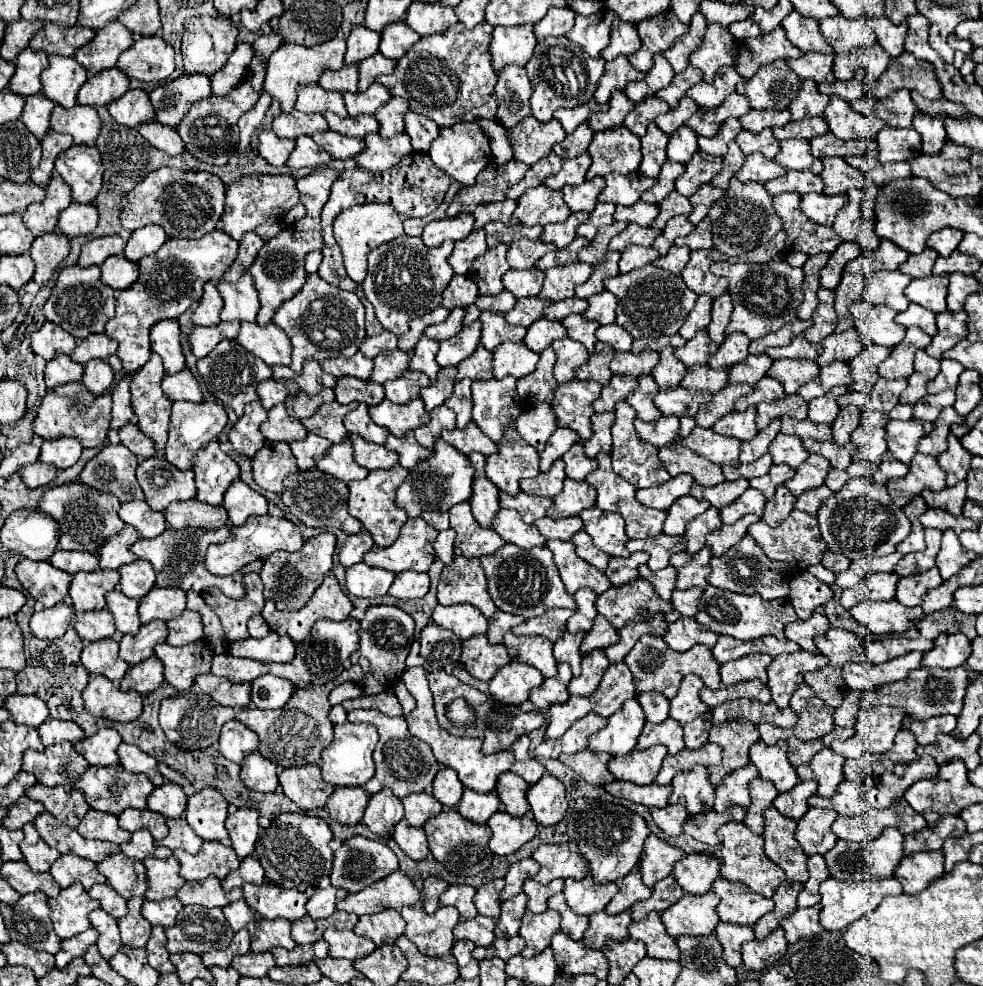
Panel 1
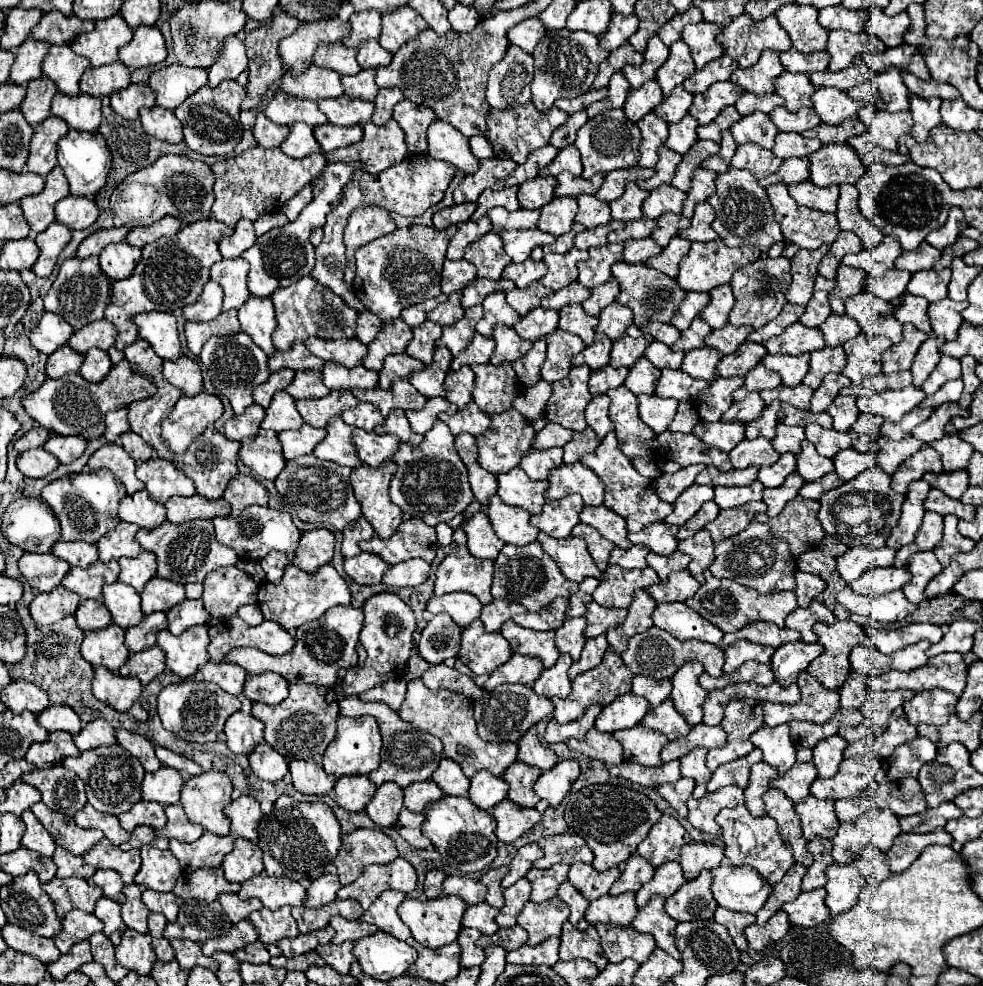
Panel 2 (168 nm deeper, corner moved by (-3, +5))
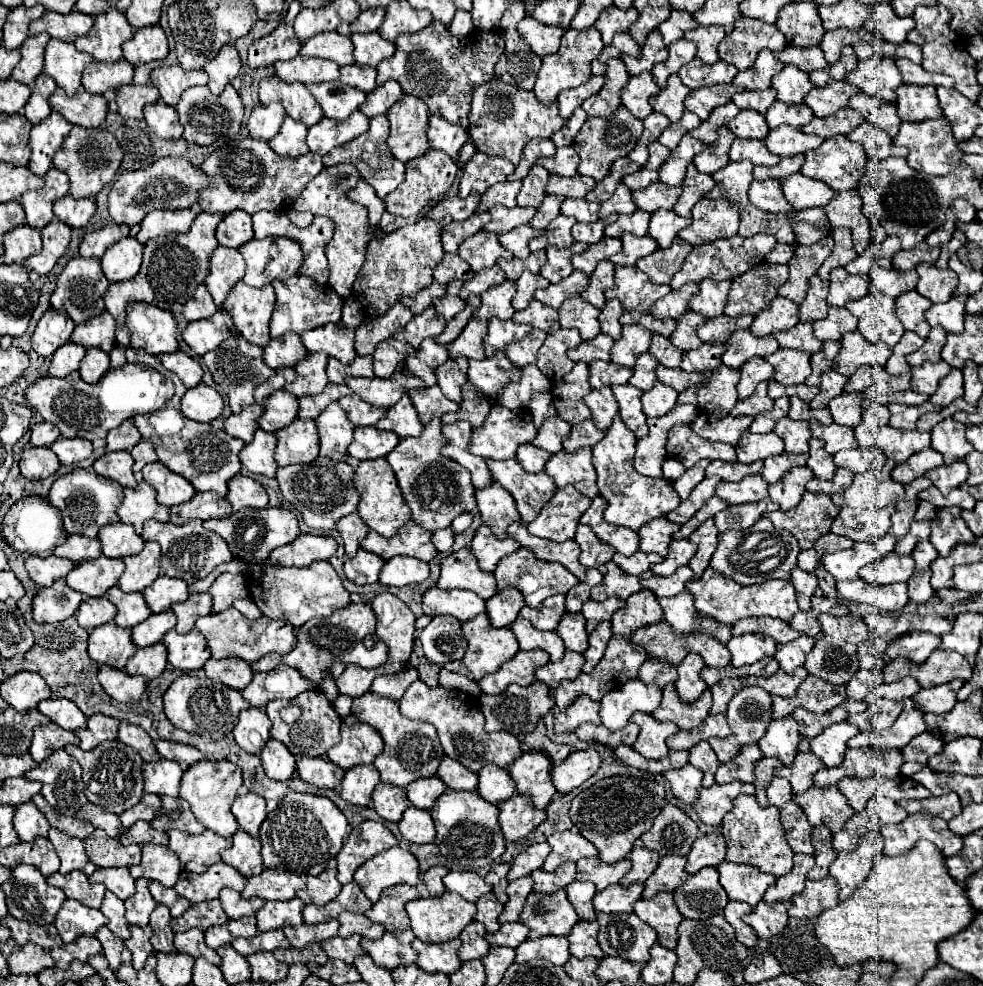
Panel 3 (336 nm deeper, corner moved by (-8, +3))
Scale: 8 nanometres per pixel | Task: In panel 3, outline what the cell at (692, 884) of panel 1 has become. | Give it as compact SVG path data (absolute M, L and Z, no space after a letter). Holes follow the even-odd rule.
M701 835L687 855L685 871L693 875L703 867L719 867L725 861L725 853L727 847L723 835Z

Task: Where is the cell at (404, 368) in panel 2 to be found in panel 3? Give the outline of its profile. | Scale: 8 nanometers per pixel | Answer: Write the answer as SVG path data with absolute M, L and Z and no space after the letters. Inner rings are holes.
M387 339L377 347L373 353L373 367L375 367L375 377L389 379L399 363L405 361L409 353L415 353L407 343L401 343L397 339Z

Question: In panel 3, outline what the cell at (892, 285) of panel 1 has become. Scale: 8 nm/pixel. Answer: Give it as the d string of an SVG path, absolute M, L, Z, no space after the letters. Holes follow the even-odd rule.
M873 267L869 271L871 277L871 291L879 291L889 297L899 297L911 289L915 289L917 283L917 273L915 271L895 271L895 269L883 269L883 267Z

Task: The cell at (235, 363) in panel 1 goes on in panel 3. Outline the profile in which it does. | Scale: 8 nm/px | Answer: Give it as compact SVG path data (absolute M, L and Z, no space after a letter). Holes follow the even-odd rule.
M243 335L227 339L217 349L205 353L203 361L205 361L207 369L211 371L215 383L229 397L229 405L231 405L233 413L239 413L243 409L243 405L251 405L255 387L275 375L275 371L271 367L267 367L265 361L263 361L263 349L259 345L255 345L255 343L249 343Z

